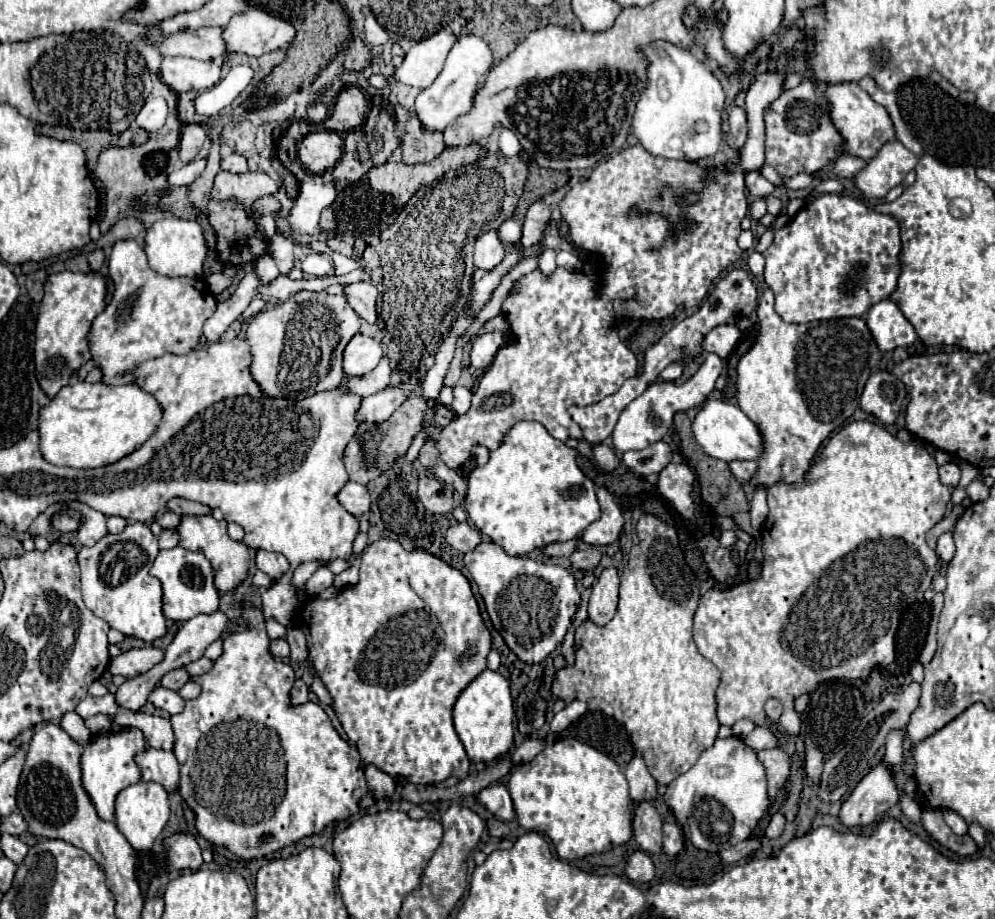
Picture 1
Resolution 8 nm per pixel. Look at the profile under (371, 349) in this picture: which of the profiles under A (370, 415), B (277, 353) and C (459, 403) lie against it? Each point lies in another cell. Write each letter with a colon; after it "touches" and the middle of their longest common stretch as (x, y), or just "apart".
A: apart
B: touches (342, 352)
C: apart

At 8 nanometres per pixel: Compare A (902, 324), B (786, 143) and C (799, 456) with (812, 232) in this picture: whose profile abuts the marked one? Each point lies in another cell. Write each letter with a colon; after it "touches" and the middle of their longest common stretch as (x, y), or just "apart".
A: touches (874, 304)
B: apart
C: touches (806, 322)

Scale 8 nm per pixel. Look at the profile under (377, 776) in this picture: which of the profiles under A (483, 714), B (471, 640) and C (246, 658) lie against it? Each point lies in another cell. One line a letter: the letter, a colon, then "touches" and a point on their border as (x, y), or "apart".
A: apart
B: touches (382, 770)
C: touches (366, 779)

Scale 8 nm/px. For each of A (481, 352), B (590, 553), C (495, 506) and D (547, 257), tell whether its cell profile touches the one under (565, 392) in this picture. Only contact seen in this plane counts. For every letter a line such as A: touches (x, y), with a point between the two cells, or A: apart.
A: touches (495, 353)
B: apart
C: touches (529, 420)
D: touches (544, 272)

